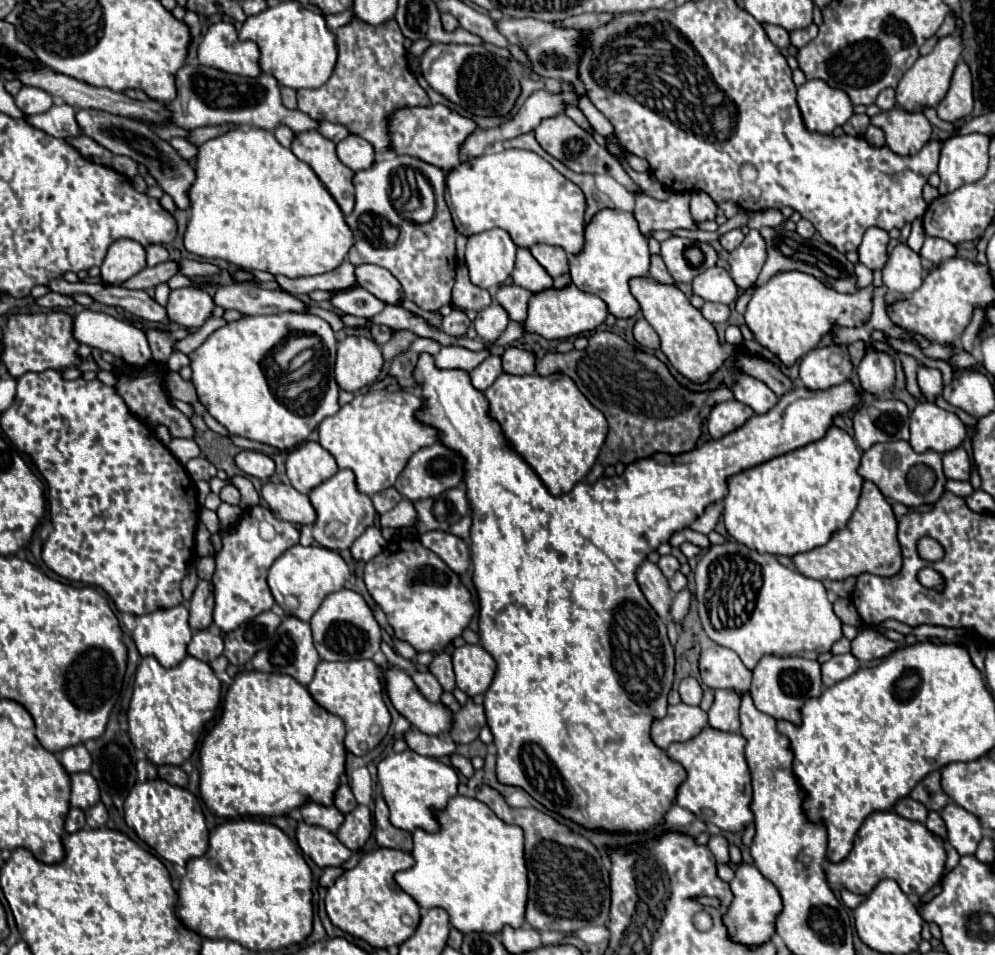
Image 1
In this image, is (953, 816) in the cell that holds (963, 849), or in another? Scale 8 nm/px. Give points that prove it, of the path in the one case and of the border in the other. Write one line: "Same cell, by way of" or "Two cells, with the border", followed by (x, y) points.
Same cell, by way of (954, 833)

